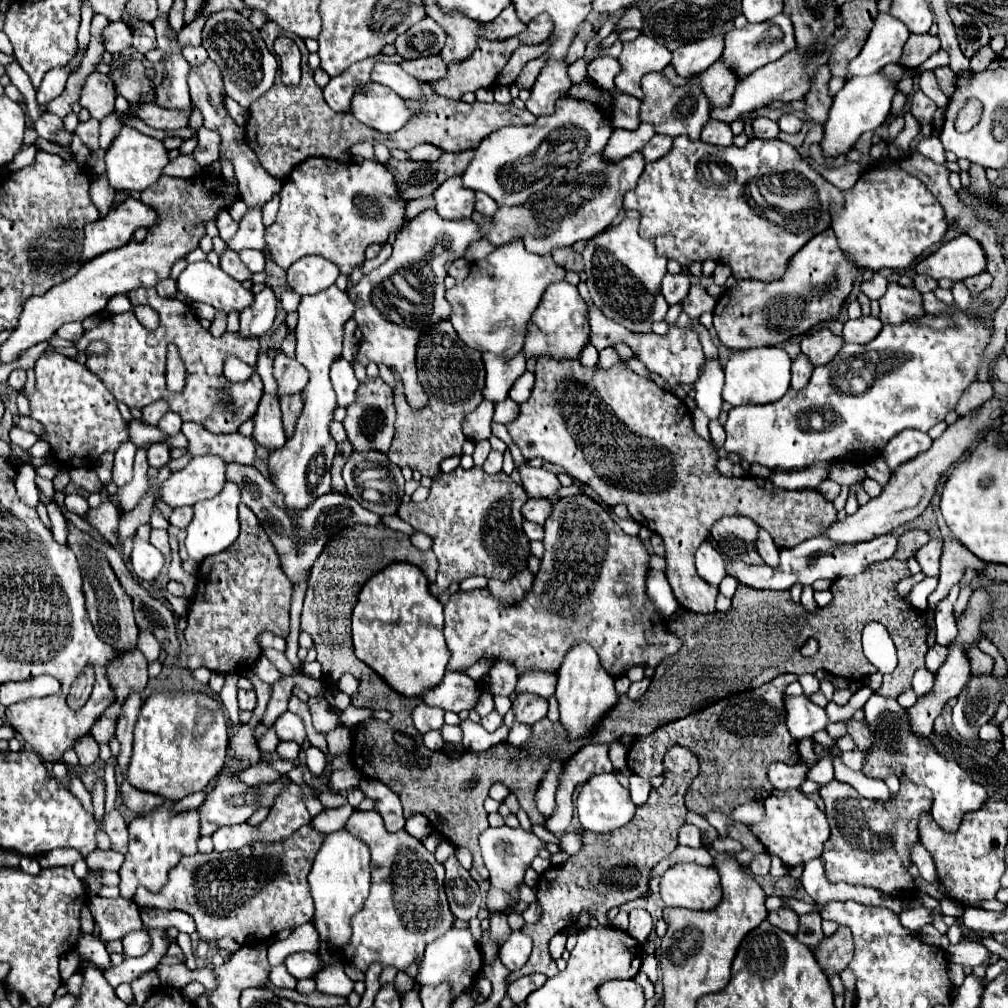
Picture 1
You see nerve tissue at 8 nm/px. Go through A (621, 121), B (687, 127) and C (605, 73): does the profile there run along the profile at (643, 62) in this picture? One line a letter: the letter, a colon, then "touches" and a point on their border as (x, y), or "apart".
A: touches (629, 94)
B: touches (640, 80)
C: touches (617, 73)

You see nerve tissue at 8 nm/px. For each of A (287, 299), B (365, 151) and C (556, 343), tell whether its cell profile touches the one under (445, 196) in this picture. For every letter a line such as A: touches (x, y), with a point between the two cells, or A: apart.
A: apart
B: apart
C: apart

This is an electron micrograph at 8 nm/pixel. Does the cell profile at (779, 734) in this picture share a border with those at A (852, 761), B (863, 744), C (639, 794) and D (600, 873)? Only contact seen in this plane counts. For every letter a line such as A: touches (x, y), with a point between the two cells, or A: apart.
A: apart
B: apart
C: touches (640, 776)
D: touches (694, 778)

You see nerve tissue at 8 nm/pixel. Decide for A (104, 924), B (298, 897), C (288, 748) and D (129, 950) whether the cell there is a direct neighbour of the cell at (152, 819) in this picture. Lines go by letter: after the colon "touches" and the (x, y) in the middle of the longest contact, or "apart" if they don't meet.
A: touches (126, 898)
B: touches (167, 878)
C: apart
D: apart

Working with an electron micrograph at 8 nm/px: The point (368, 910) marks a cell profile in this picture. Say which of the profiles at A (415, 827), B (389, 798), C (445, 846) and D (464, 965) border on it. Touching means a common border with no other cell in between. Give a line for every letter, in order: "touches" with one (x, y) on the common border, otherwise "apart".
A: touches (412, 835)
B: touches (384, 824)
C: touches (436, 859)
D: touches (425, 949)

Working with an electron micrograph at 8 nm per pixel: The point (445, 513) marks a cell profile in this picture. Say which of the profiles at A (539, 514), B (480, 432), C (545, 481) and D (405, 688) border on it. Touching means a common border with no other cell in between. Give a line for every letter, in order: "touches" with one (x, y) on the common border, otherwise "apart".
A: touches (521, 509)
B: apart
C: touches (525, 491)
D: touches (430, 591)

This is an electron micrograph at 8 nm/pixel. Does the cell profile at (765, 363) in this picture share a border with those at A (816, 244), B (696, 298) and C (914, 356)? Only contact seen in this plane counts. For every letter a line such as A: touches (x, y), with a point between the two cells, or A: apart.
A: touches (757, 347)
B: apart
C: touches (762, 404)

